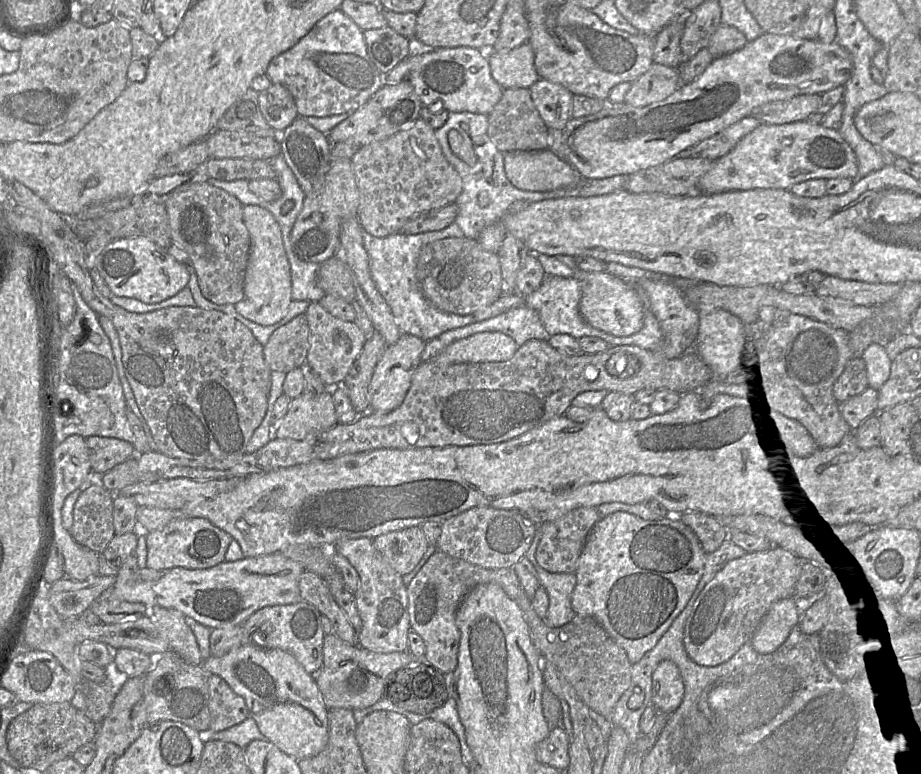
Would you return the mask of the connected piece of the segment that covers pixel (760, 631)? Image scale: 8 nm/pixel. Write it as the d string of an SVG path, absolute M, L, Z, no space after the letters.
M794 597L781 599L775 602L750 639L755 651L760 654L769 654L778 649L779 646L785 642L790 631L799 624L801 615L802 613Z

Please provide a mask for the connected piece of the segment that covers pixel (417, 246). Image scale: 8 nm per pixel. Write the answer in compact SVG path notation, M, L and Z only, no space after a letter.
M455 222L441 230L418 234L396 232L385 237L376 237L362 229L362 236L365 250L369 256L372 277L389 305L395 322L402 333L412 334L428 341L447 330L478 322L475 321L472 314L449 313L433 306L422 292L416 276L416 262L423 246L443 238L464 236Z

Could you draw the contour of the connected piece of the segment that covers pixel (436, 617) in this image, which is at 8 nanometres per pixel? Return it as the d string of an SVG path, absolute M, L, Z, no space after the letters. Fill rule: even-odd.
M437 550L407 585L410 630L417 633L425 644L423 660L444 675L451 675L458 663L461 633L455 616L468 592L477 585L494 583L511 598L519 596L521 585L512 567L488 569L454 558Z

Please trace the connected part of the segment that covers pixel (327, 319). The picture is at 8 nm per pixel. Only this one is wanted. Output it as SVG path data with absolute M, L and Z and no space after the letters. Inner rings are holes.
M310 302L304 314L309 325L309 349L305 366L312 370L327 388L342 385L367 337L355 322L331 315L318 302Z

